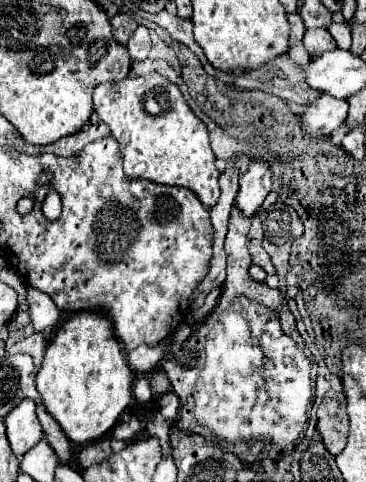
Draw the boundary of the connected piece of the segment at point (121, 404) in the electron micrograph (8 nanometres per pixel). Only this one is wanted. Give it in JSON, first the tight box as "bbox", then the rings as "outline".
{"bbox":[36,312,134,444],"outline":[[[102,312],[72,314],[46,348],[42,368],[36,376],[36,388],[46,410],[62,426],[64,434],[78,444],[110,434],[132,400],[132,384],[134,372],[128,366],[110,318]]]}

